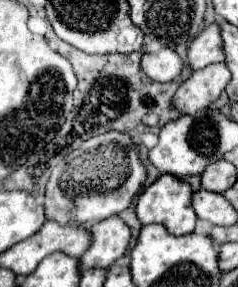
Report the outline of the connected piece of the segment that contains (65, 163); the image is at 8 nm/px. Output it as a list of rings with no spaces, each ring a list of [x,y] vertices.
[[[108,132],[86,140],[80,150],[72,150],[50,174],[46,182],[46,200],[44,214],[46,220],[54,220],[58,224],[96,224],[110,216],[126,210],[140,192],[146,180],[146,170],[138,158],[136,144],[130,136],[120,132]]]

